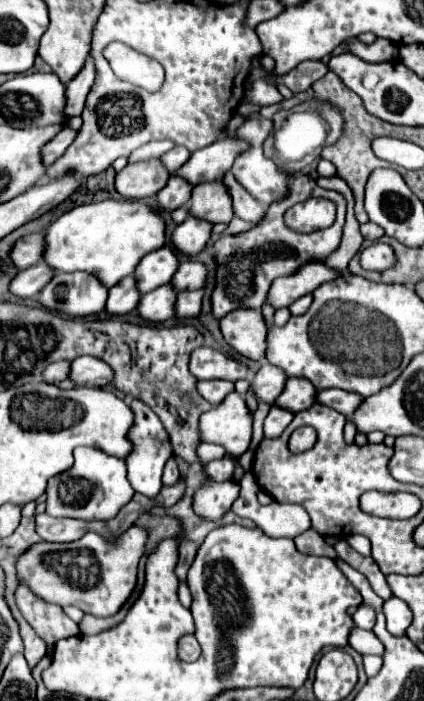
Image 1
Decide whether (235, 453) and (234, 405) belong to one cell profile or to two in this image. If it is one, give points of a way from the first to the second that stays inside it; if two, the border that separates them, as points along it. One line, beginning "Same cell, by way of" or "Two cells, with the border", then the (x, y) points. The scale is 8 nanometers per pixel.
Same cell, by way of (229, 443)

